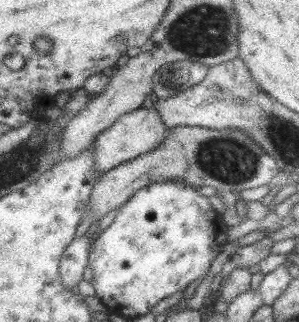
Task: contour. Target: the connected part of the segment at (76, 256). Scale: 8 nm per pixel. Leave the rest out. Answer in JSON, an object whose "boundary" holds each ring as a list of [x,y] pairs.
{"boundary":[[[83,235],[66,247],[59,269],[61,282],[65,288],[72,289],[84,279],[83,274],[90,255],[90,239],[87,235]]]}

